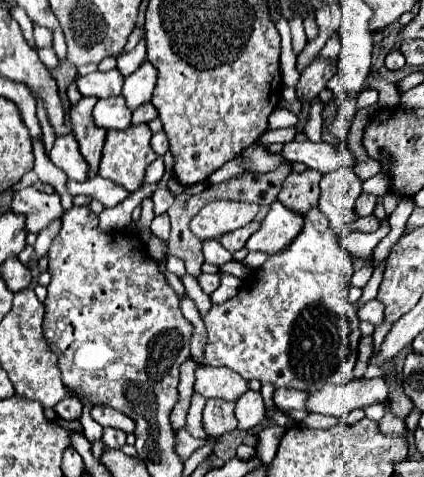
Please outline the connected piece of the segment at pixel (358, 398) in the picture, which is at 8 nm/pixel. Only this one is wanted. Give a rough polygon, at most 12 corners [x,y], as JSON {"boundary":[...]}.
{"boundary":[[383,378],[325,384],[305,404],[311,414],[345,416],[387,398]]}

